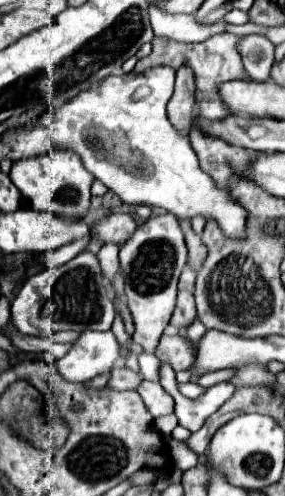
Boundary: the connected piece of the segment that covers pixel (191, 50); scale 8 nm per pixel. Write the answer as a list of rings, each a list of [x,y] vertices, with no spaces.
[[[228,32],[216,34],[204,42],[198,42],[198,44],[178,44],[178,42],[172,42],[166,38],[154,38],[152,40],[152,54],[138,60],[134,72],[142,74],[142,72],[152,70],[156,66],[170,66],[174,70],[178,70],[182,66],[192,68],[194,76],[196,76],[196,102],[198,102],[198,116],[196,118],[204,118],[204,120],[208,118],[210,122],[224,120],[228,116],[238,116],[238,114],[232,114],[232,110],[222,102],[220,84],[230,82],[230,80],[250,80],[250,78],[246,78],[246,70],[242,66],[242,56],[238,52],[240,42],[242,42],[242,36],[228,34]]]

